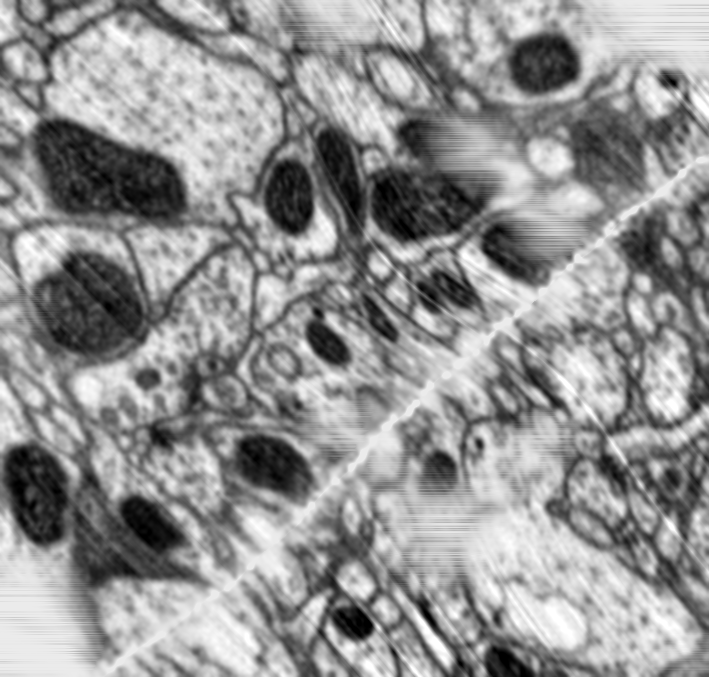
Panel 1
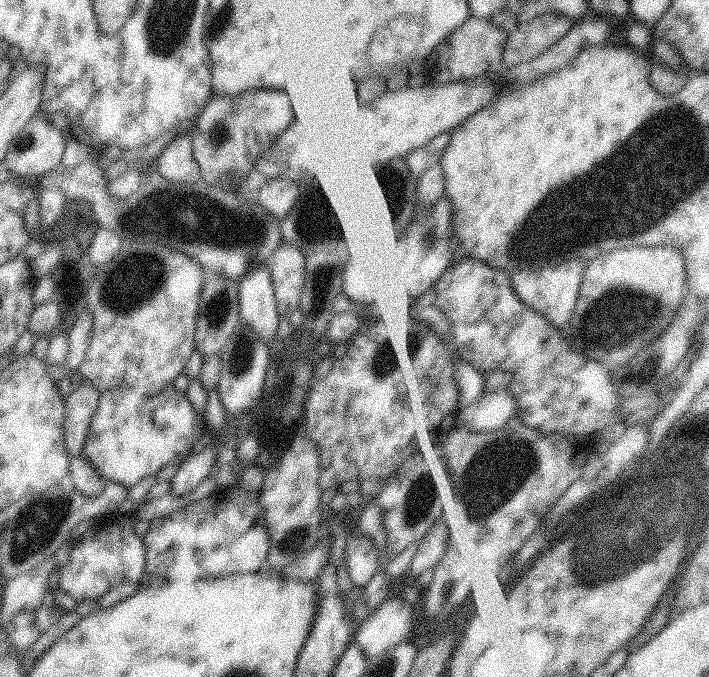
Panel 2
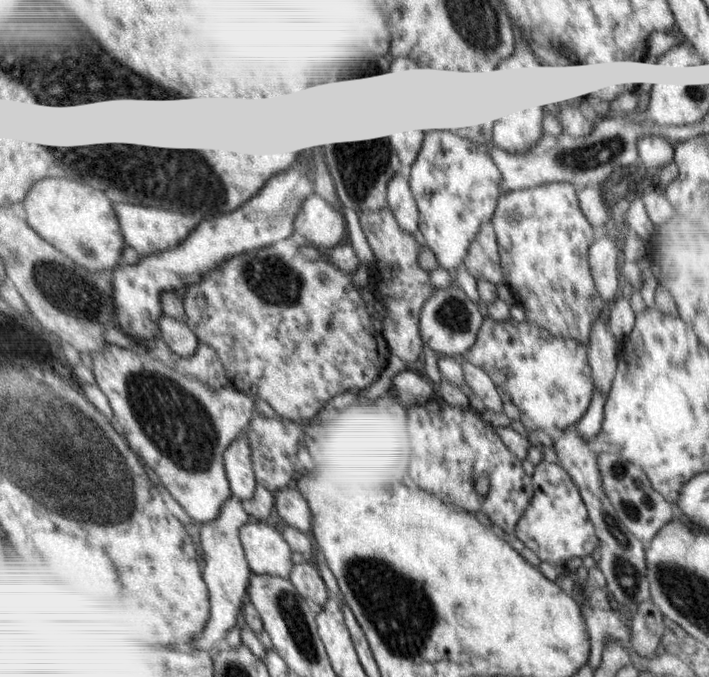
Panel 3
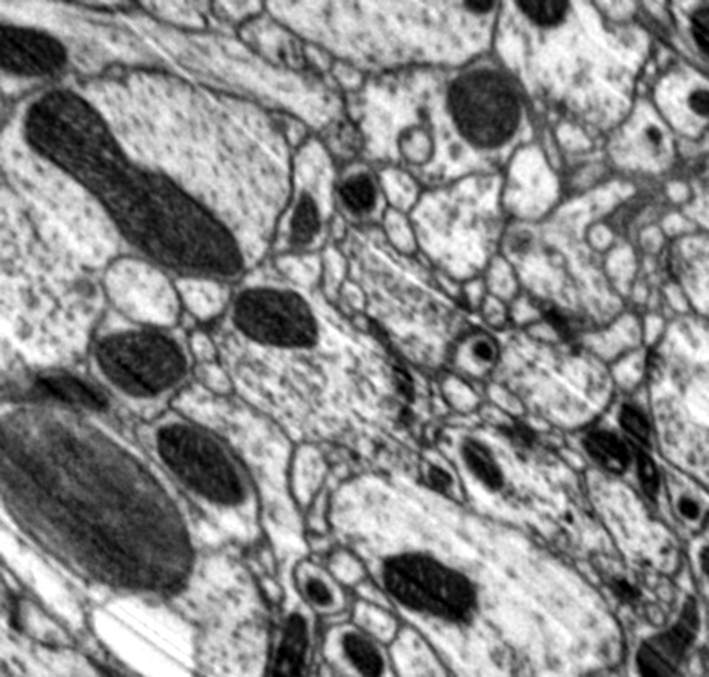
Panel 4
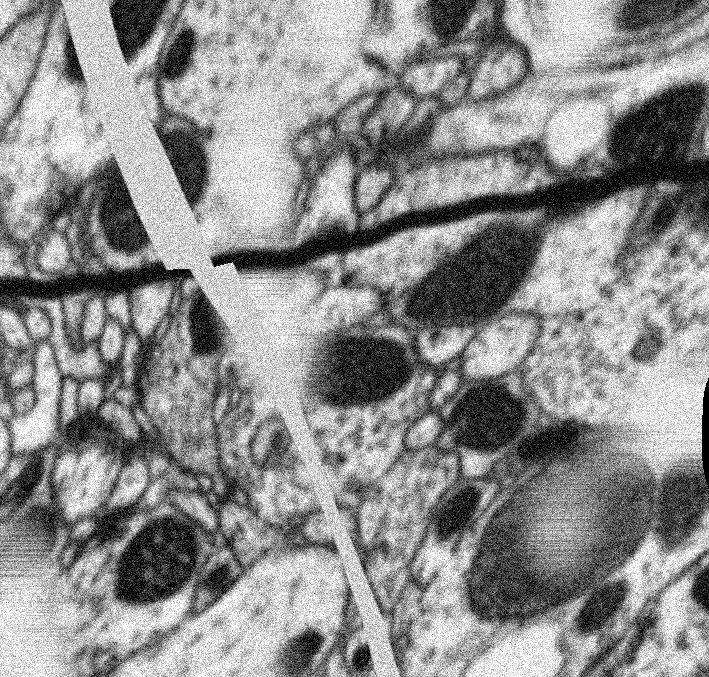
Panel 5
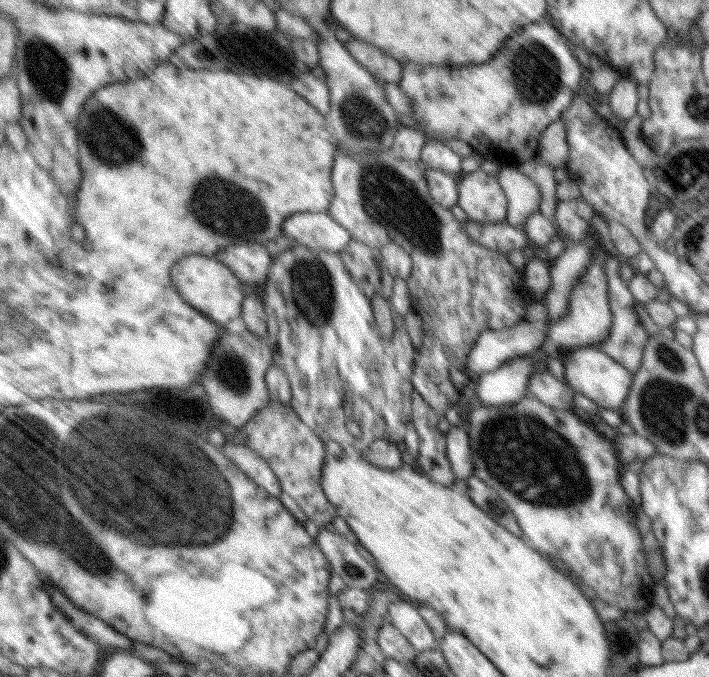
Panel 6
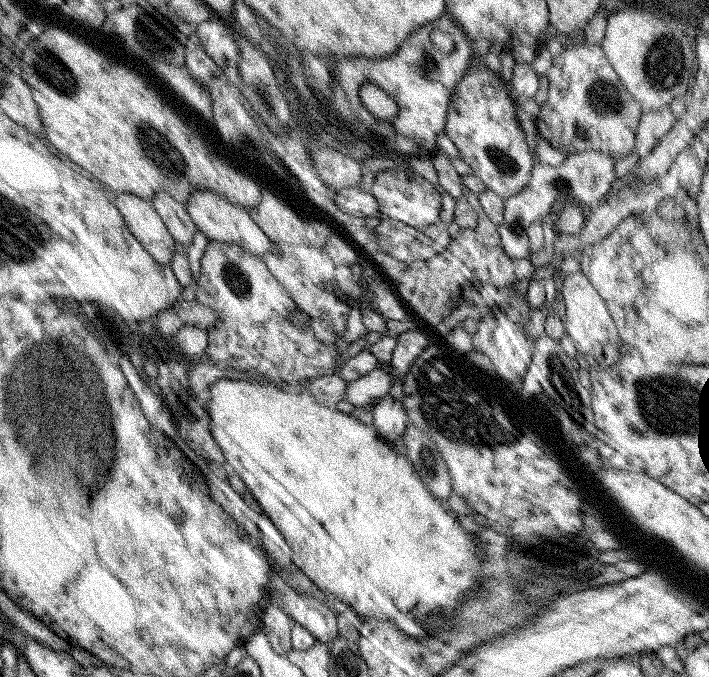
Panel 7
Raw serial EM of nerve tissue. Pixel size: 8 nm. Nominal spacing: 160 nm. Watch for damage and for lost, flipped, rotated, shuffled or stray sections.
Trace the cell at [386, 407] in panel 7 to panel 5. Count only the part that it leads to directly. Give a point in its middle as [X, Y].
[201, 510]

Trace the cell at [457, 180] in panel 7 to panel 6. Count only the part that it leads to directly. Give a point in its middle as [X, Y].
[524, 198]

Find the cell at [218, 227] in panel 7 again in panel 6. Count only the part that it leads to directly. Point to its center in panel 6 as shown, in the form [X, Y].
[316, 230]

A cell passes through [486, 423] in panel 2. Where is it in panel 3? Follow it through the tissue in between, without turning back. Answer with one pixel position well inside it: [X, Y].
[181, 339]

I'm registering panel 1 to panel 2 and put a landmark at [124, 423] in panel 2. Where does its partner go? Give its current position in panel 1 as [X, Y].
[588, 357]

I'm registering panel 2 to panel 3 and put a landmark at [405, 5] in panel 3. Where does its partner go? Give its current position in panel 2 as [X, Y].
[277, 137]

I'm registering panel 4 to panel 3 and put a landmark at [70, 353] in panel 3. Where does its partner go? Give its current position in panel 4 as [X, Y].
[101, 404]

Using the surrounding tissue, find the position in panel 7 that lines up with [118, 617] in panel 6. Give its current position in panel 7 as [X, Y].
[48, 615]

